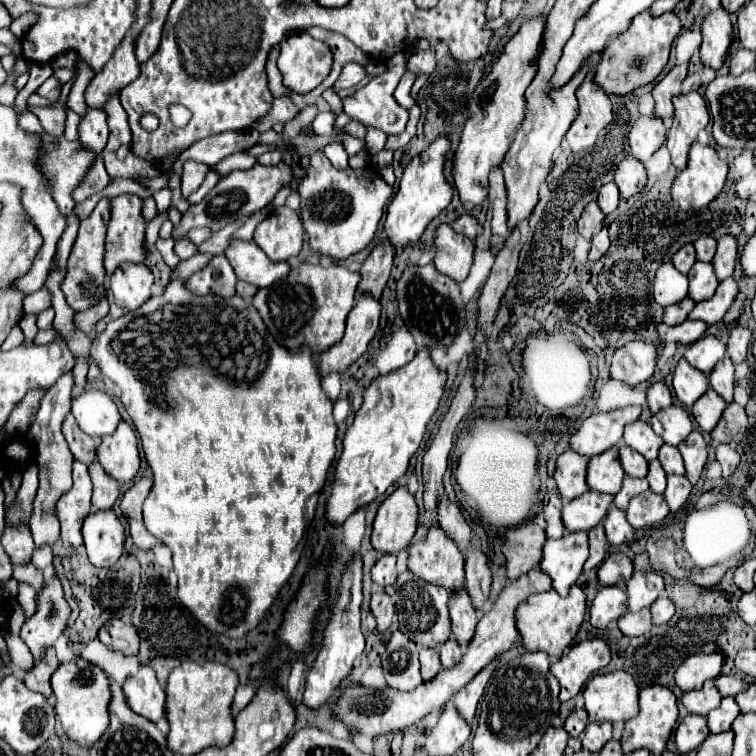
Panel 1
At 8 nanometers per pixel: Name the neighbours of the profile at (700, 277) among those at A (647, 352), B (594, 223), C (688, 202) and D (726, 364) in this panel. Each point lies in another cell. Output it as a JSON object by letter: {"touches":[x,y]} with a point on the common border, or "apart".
{"A":"apart","B":"apart","C":"apart","D":"apart"}

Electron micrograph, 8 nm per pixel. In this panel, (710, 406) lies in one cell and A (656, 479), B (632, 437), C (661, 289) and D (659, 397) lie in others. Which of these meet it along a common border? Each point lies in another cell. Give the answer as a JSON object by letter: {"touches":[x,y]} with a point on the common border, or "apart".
{"A":"apart","B":"apart","C":"apart","D":"apart"}

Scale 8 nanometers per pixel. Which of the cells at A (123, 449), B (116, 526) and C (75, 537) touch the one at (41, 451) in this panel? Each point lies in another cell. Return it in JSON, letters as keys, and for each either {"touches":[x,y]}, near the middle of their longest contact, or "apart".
{"A":"apart","B":"apart","C":{"touches":[62,496]}}

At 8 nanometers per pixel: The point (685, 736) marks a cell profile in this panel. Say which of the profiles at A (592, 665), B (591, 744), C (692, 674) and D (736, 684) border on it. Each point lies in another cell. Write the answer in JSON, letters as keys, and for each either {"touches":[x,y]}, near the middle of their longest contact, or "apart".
{"A":"apart","B":"apart","C":"apart","D":"apart"}

